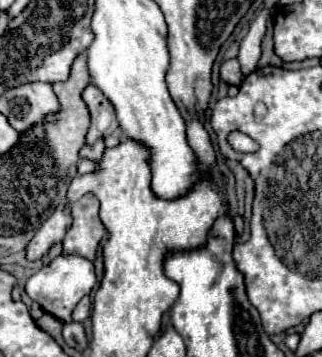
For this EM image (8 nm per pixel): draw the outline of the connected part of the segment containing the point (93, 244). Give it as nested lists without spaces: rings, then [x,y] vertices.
[[[84,195],[72,207],[72,227],[66,233],[62,247],[64,255],[80,255],[90,261],[96,259],[100,241],[108,235],[104,223],[98,217],[98,199],[96,195]]]

